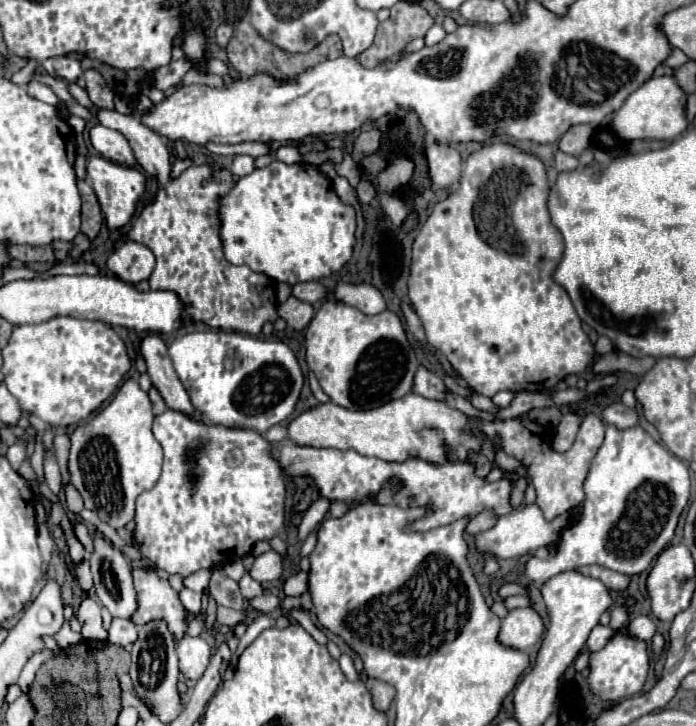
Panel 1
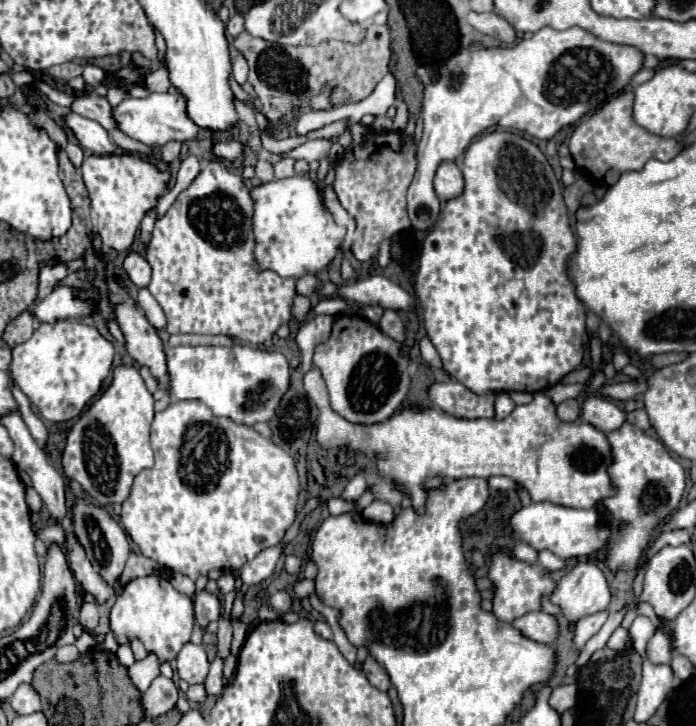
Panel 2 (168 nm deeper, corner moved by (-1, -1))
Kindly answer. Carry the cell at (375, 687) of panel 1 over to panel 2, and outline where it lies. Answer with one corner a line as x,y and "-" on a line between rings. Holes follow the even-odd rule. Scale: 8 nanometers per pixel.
368,655
368,659
364,661
362,669
364,669
368,681
370,681
374,687
378,687
380,691
388,691
388,687
390,687
390,677
388,677
386,669
384,669
374,657

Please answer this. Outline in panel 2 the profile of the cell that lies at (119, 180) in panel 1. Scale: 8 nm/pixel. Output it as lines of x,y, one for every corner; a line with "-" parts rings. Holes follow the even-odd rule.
90,155
82,163
82,179
90,197
90,217
94,231
102,237
104,247
126,251
134,243
142,217
158,205
158,199
166,193
170,171
158,169
140,155

